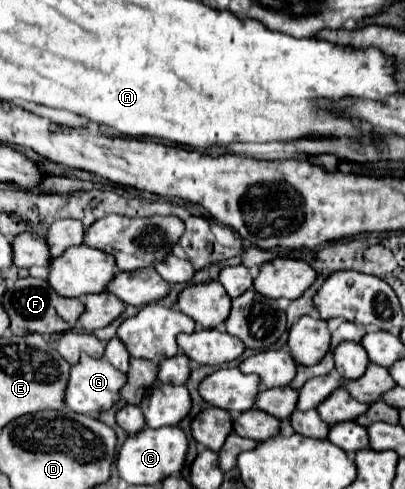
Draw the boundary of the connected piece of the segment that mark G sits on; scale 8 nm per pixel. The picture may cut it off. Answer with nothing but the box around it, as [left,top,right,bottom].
[66,356,126,416]

